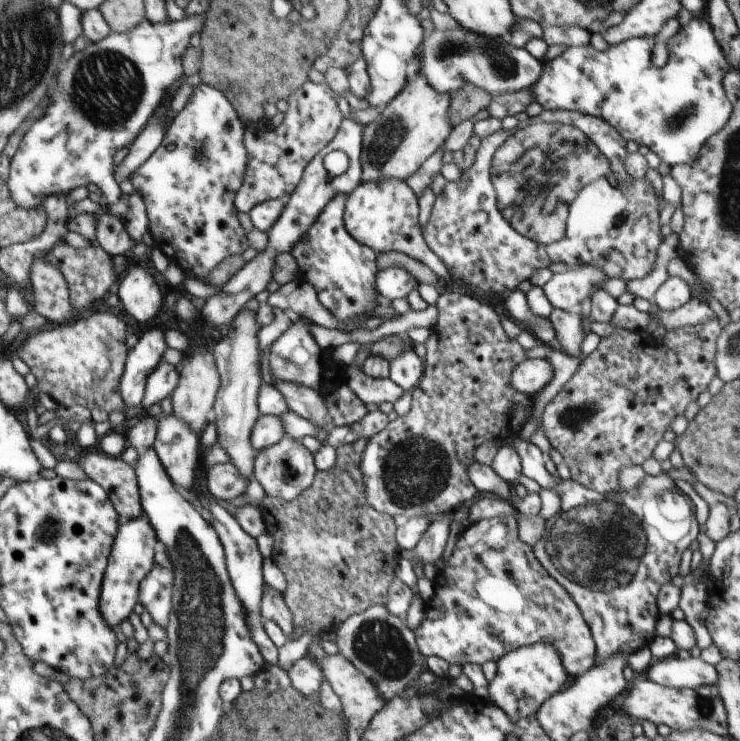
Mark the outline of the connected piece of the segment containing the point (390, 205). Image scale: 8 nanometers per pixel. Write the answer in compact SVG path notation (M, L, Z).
M398 178L361 182L347 195L344 209L344 224L348 234L372 248L374 252L400 252L415 258L425 264L446 284L454 282L453 274L448 272L446 264L432 252L423 238L423 230L419 220L419 204L416 194L406 181Z

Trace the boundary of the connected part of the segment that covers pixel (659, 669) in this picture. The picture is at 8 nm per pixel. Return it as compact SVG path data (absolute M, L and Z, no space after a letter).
M670 656L658 662L653 661L645 674L652 682L677 689L717 686L718 682L716 668L704 662L701 657L682 660L677 656Z

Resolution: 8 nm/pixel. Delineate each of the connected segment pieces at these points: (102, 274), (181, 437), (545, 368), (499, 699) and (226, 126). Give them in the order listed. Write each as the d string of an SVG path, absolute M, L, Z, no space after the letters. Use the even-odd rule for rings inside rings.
M62 241L51 248L41 259L50 262L52 266L60 270L69 288L70 304L76 310L83 310L91 302L104 298L106 292L117 280L113 256L99 245L76 250Z
M168 406L158 416L158 434L151 447L179 490L194 488L200 442L195 431L184 420L176 418Z
M547 358L526 359L510 374L510 386L520 394L536 396L554 378L554 369Z
M552 644L522 646L504 654L497 662L497 674L489 681L488 692L493 703L513 720L535 716L537 710L553 694L567 686L569 674L562 664L560 653Z
M201 83L194 86L194 92L188 98L186 106L168 126L167 136L158 150L132 174L131 182L146 204L148 230L152 234L154 246L164 252L170 262L179 265L185 275L191 275L205 283L208 283L211 271L224 258L234 254L238 256L250 248L246 232L238 220L236 204L232 204L248 168L244 131L234 106L224 93L210 84Z

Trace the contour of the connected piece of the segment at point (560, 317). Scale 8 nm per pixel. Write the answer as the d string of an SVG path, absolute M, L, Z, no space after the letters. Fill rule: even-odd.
M553 308L549 316L554 327L556 340L559 342L559 349L568 356L578 358L582 350L584 340L584 326L582 316L579 313L566 312L559 308Z

